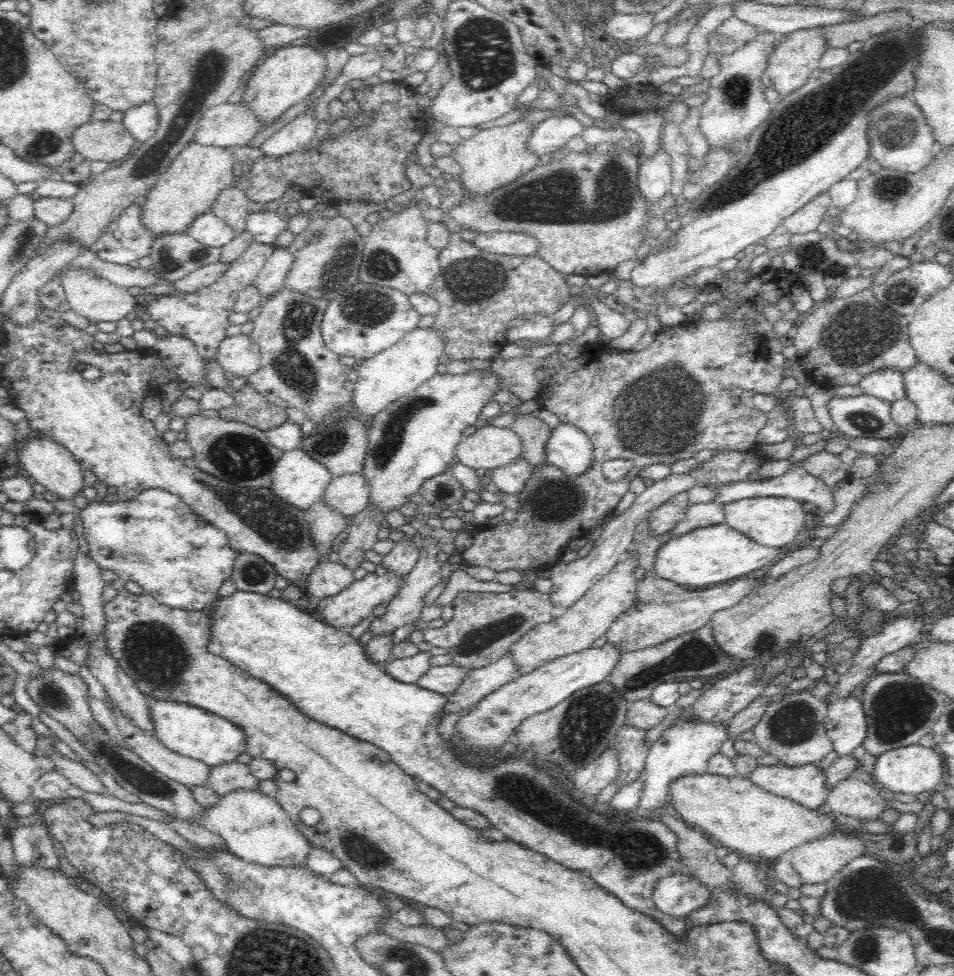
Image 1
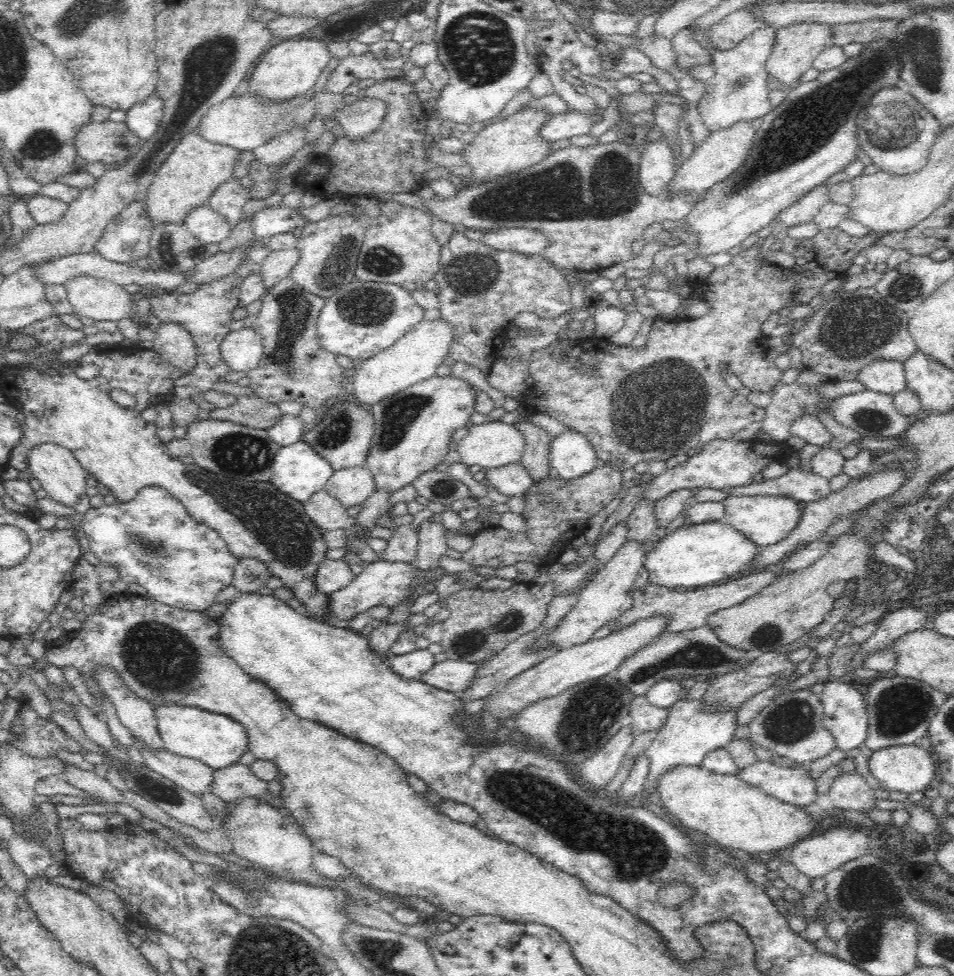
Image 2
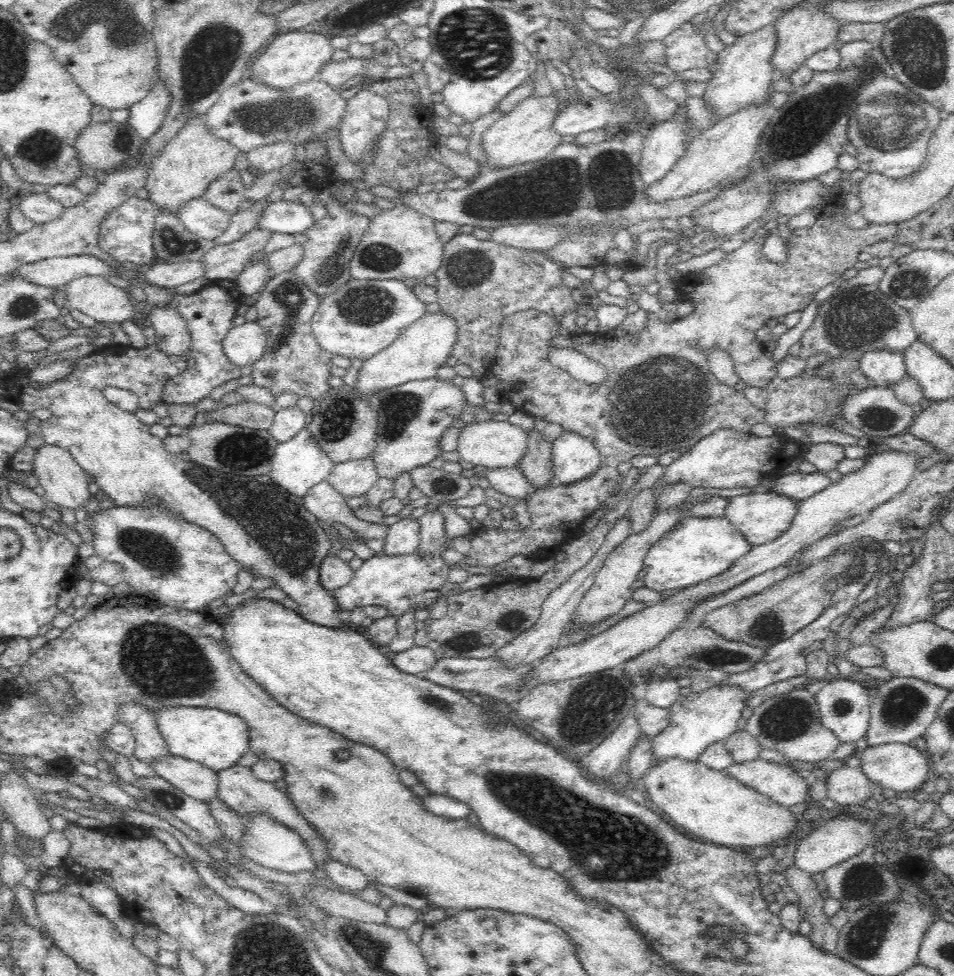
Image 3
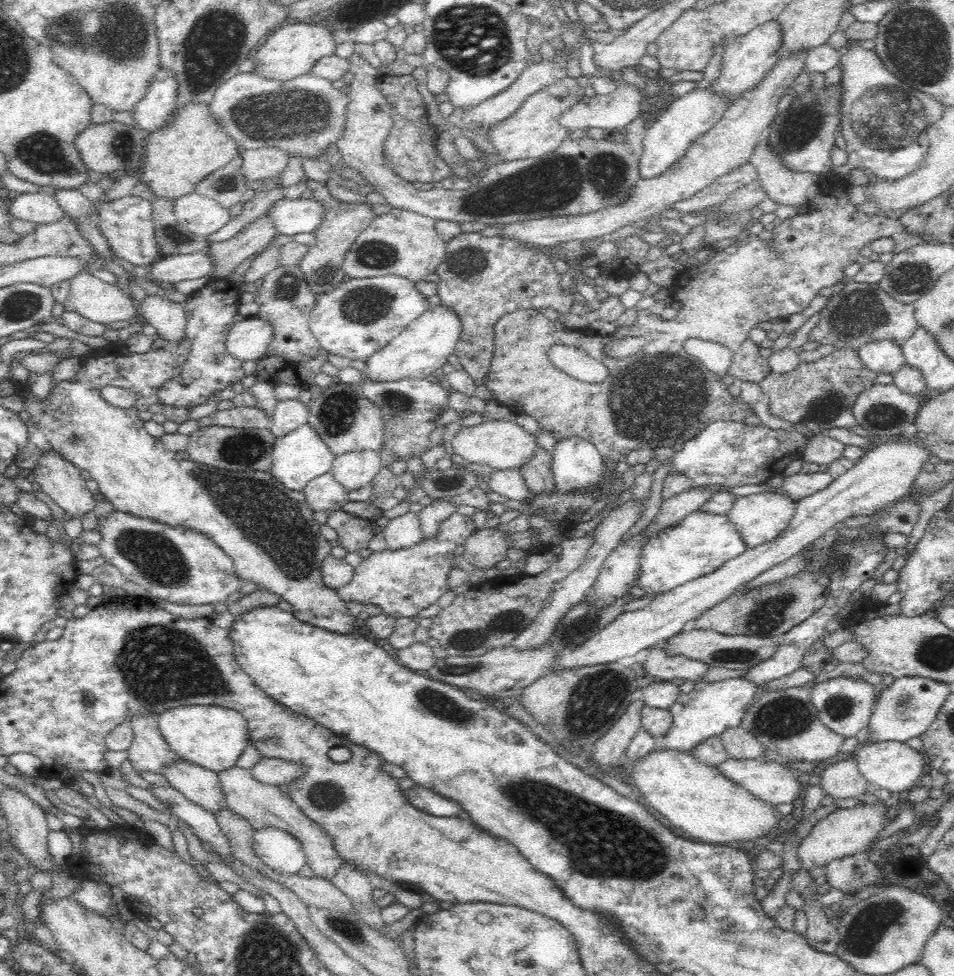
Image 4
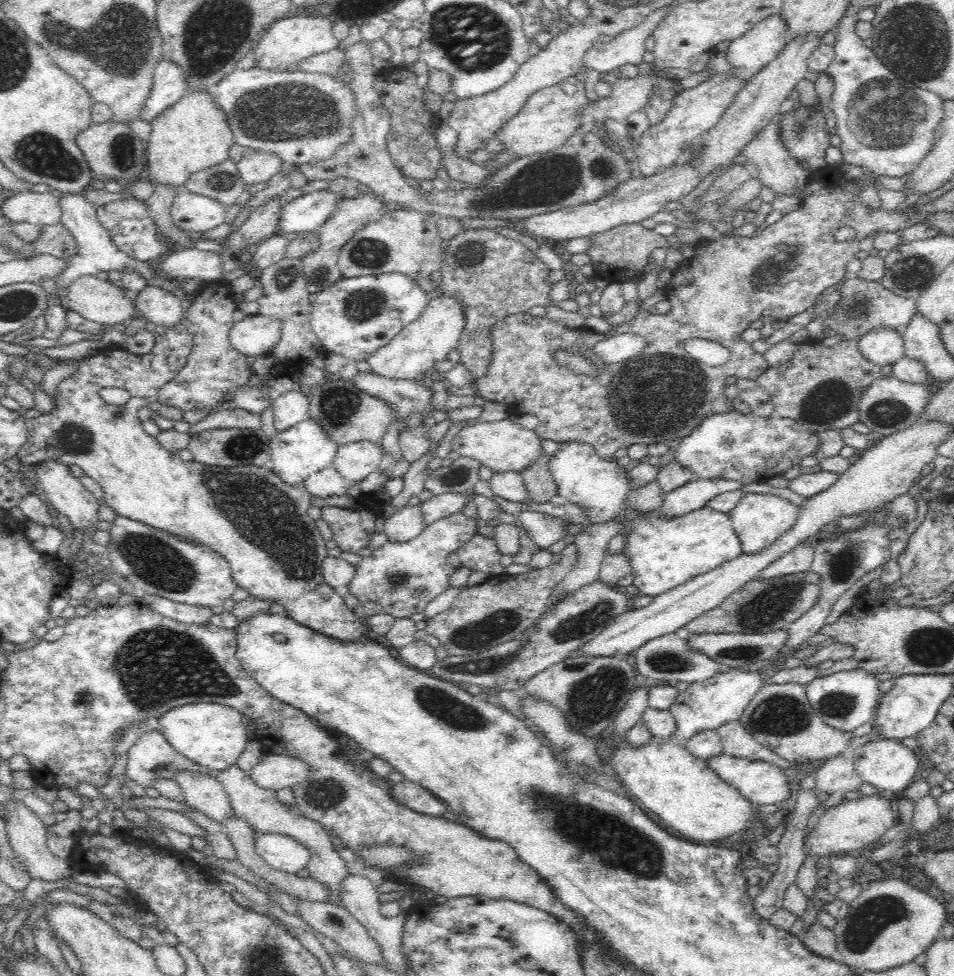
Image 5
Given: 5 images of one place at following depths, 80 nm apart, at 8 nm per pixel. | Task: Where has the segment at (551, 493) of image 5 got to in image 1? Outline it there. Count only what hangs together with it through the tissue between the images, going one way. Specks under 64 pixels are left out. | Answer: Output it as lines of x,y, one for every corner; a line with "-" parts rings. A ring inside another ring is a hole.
532,413
516,416
510,425
522,443
522,457
530,461
532,467
538,467
545,462
545,444
550,436
551,428

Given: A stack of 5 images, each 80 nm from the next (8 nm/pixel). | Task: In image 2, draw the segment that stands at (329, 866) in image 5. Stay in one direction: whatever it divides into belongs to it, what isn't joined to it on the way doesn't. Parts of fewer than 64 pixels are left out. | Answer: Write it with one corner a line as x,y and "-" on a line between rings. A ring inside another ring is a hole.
238,762
214,770
210,791
224,802
234,802
244,796
263,798
264,800
268,798
280,810
284,811
282,803
278,801
278,796
273,797
268,793
267,782
256,778
248,765

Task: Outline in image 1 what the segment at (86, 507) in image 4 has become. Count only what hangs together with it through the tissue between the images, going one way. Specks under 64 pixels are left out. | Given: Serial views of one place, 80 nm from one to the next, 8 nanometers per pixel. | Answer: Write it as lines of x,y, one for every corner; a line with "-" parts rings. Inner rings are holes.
32,438
24,446
19,447
18,470
33,483
40,484
46,488
46,491
59,499
72,499
80,490
84,490
83,470
73,455
64,445
54,442
50,438

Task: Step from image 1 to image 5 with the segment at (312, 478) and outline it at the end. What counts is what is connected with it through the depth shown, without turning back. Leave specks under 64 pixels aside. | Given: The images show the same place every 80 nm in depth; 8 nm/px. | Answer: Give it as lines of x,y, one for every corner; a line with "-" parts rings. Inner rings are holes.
308,416
300,424
271,437
269,447
273,463
271,472
290,487
303,485
310,475
318,474
333,465
338,450
334,441
324,433
320,423

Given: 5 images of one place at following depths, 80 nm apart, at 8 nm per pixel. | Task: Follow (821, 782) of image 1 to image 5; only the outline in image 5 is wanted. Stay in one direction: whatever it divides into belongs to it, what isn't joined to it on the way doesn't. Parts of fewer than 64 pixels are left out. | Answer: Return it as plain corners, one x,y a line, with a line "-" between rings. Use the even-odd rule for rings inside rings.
722,753
717,757
712,757
706,763
722,780
738,789
748,800
755,804
762,806
766,806
766,804
778,805
790,798
791,783
788,781
788,776
784,770
771,762
736,758

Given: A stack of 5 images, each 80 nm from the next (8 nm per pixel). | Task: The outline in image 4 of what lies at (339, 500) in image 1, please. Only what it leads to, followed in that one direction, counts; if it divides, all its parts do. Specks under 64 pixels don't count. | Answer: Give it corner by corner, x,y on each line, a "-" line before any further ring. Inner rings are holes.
366,450
335,458
330,474
348,494
372,485
380,470
379,452

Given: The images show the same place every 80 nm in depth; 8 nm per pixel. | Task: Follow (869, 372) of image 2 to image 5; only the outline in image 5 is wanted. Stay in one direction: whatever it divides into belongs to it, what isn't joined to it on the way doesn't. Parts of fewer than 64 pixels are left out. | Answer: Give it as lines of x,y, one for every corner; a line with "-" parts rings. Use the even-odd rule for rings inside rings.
886,327
872,329
861,336
858,343
862,357
880,368
892,368
904,356
903,337

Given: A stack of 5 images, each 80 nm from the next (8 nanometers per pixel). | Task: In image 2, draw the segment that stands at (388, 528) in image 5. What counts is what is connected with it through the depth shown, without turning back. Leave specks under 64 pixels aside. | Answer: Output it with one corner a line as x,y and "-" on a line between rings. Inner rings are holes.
411,525
400,526
388,540
387,549
381,557
388,562
413,564
417,557
418,540
417,532

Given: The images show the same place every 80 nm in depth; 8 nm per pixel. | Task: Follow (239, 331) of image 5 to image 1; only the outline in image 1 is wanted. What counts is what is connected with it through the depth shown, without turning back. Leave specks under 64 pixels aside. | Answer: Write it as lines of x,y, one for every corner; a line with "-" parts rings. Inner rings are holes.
241,333
220,342
215,359
223,372
247,379
259,369
260,351
249,335

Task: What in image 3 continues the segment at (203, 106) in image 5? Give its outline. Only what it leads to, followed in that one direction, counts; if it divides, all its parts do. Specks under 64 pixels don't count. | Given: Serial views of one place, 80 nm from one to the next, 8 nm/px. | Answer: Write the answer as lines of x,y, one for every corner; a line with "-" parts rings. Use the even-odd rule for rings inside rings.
192,118
174,140
152,159
145,190
148,191
154,212
170,211
179,218
182,206
195,198
204,197
207,188
233,169
240,151
230,143
210,135
203,119

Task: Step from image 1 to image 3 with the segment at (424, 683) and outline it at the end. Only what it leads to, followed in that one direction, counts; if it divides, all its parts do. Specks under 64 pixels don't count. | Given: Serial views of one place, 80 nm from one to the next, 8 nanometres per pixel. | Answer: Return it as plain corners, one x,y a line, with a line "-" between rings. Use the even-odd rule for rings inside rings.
496,657
483,658
448,658
438,659
437,663
429,668
423,674
424,679
428,682
436,683
438,686
450,687
450,689
459,691
465,695
486,694
498,700
504,700
506,703
513,704
520,698
518,693
518,684
524,680
524,674
529,668
510,669
506,667
502,661
498,661

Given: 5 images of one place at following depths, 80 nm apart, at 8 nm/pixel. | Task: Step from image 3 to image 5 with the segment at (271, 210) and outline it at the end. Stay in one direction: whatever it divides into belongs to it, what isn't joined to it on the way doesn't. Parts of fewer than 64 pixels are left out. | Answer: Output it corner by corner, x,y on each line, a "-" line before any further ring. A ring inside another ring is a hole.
328,189
300,195
280,208
278,233
317,232
338,204
340,196

